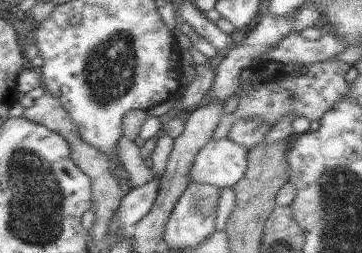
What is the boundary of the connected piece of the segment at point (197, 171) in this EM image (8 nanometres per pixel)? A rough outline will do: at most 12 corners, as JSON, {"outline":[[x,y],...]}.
{"outline":[[211,138],[196,155],[190,183],[233,187],[248,149]]}

